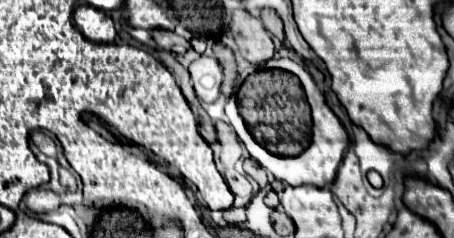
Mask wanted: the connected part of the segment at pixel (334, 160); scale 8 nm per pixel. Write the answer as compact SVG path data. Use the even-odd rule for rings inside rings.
M279 58L279 60L269 60L267 62L267 68L285 68L287 72L293 72L303 88L305 88L305 94L307 94L307 101L311 107L312 115L312 128L311 128L311 140L309 148L305 148L305 152L301 152L301 160L297 160L297 156L273 156L271 152L265 152L265 148L261 148L261 144L257 144L255 140L251 142L245 142L247 146L247 152L251 154L251 158L255 158L261 166L265 166L269 172L273 172L273 176L277 180L283 180L283 182L289 182L293 186L301 186L301 184L311 184L311 186L317 186L317 188L323 188L327 184L331 184L335 180L335 174L337 174L337 168L349 148L349 136L345 132L345 128L341 126L341 122L337 120L337 116L329 110L329 106L325 104L325 98L323 94L319 92L319 88L315 86L313 78L309 76L309 72L299 66L297 62L289 60L289 58Z

